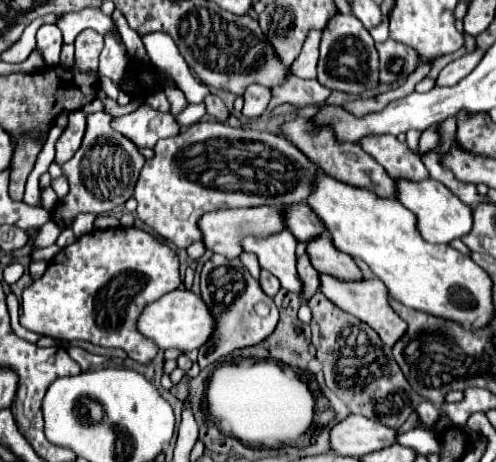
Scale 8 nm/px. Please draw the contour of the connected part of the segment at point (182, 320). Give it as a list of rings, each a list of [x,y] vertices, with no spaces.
[[[177,288],[169,294],[165,294],[163,298],[159,298],[157,302],[145,306],[143,314],[139,316],[139,332],[147,338],[151,338],[161,350],[167,348],[179,348],[183,352],[201,348],[213,334],[215,330],[215,318],[209,310],[209,306],[203,302],[203,298],[199,294],[193,294],[191,290],[185,288]]]

